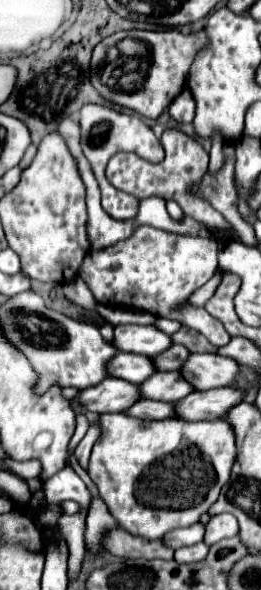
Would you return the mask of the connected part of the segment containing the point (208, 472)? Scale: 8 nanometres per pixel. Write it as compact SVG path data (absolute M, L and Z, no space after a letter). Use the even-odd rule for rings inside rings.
M126 414L100 416L102 436L92 448L88 474L114 520L132 536L160 540L166 532L196 524L218 500L236 460L234 428L226 420L138 420Z

